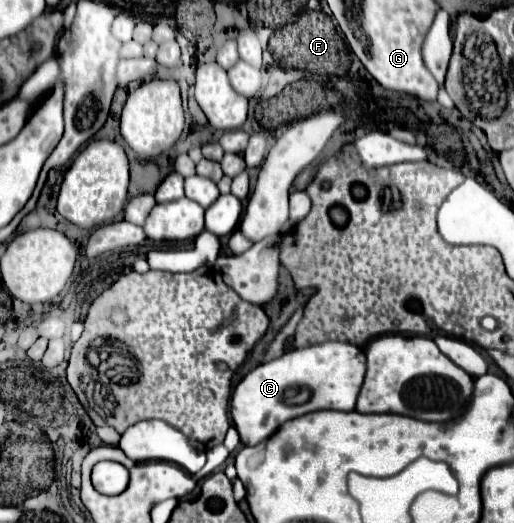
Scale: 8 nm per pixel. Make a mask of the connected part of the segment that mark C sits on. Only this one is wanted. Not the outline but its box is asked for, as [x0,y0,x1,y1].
[231,342,365,446]

